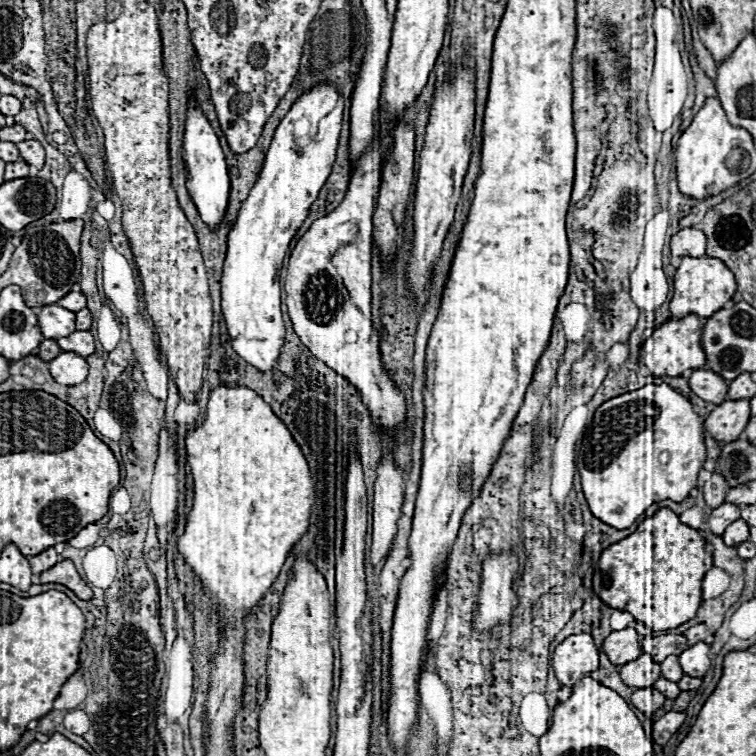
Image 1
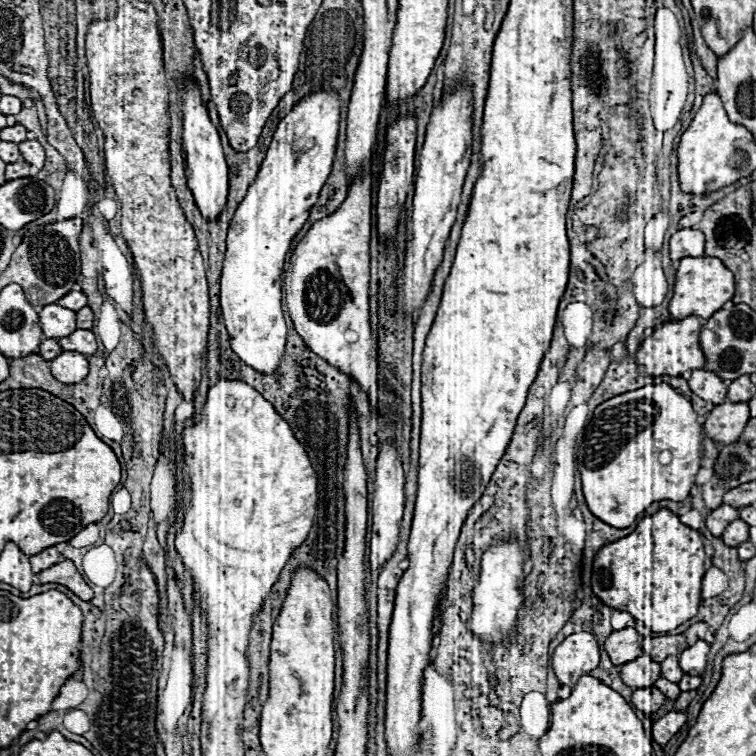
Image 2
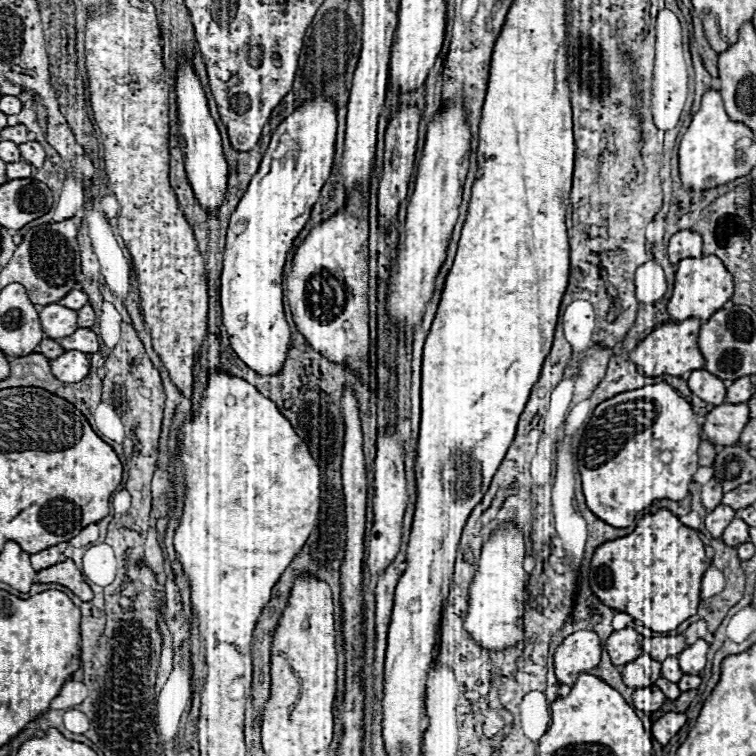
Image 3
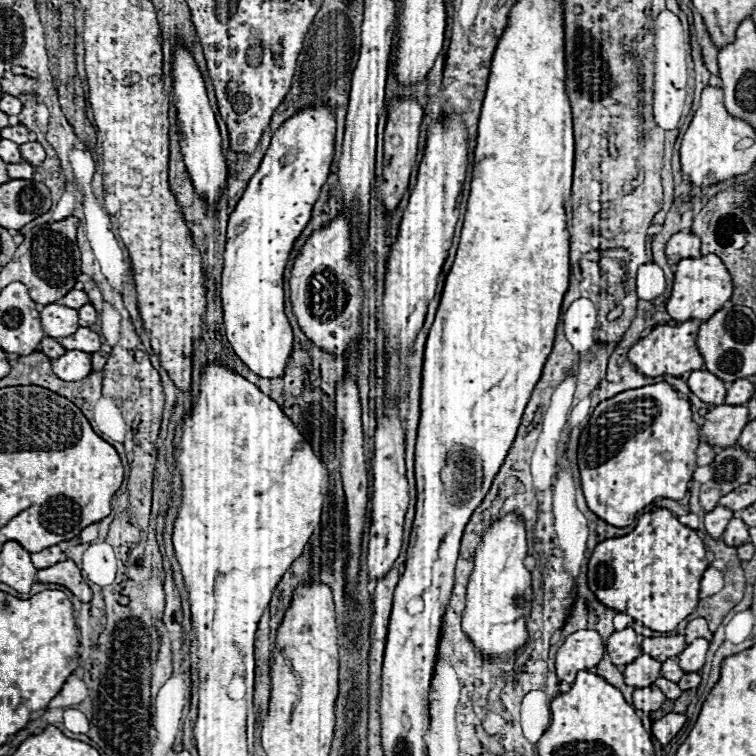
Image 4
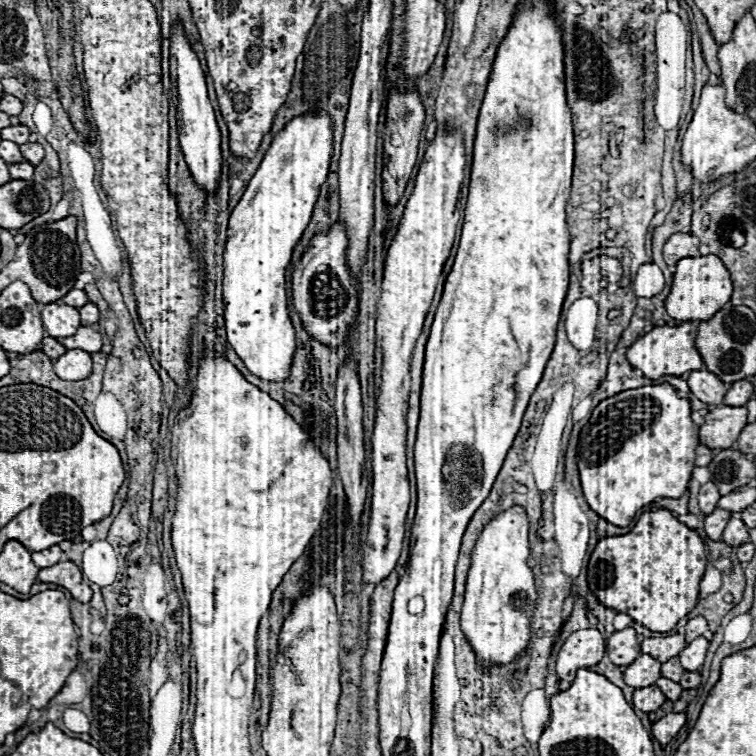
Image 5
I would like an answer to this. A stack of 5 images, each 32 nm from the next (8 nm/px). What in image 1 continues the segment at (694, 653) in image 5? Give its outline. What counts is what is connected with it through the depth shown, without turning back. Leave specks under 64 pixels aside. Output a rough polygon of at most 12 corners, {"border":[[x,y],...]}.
{"border":[[696,642],[680,654],[688,676],[706,674],[710,666],[706,642]]}

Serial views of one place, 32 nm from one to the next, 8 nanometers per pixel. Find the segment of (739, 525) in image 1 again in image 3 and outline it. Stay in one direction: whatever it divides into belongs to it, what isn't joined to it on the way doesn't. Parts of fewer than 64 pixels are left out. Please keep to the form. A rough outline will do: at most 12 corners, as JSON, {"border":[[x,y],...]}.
{"border":[[734,518],[722,534],[728,546],[748,540],[748,524]]}

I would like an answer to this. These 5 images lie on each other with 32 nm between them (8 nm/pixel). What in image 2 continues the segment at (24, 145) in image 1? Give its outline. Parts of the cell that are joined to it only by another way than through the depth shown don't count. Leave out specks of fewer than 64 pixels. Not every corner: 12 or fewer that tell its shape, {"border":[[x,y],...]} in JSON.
{"border":[[36,140],[20,142],[22,158],[38,170],[44,166],[44,148]]}

